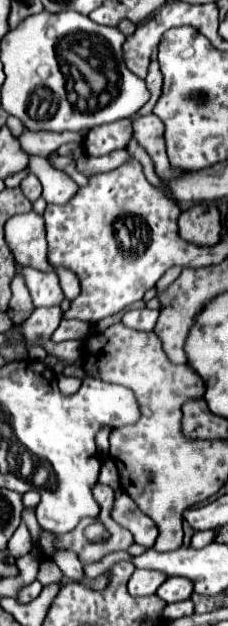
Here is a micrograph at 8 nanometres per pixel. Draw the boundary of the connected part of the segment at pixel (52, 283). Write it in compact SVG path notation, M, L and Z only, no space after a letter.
M23 266L21 276L25 278L25 284L27 284L27 290L31 294L33 306L61 304L63 294L61 294L59 278L55 274L45 274L45 272L33 270L29 266Z

